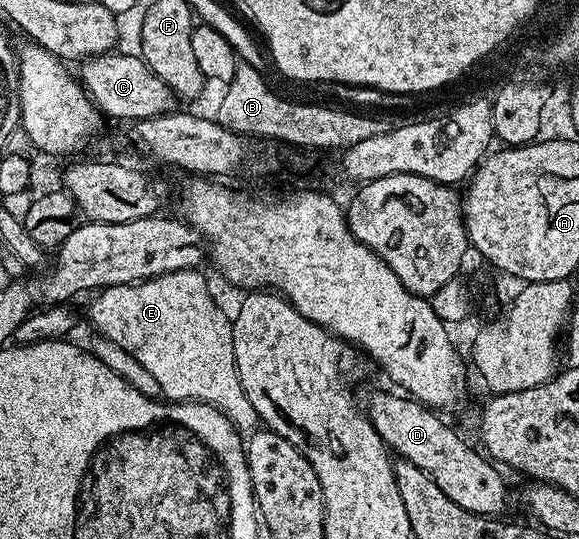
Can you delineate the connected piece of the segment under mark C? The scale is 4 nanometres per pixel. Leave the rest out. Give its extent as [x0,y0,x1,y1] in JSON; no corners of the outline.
[80,52,175,124]

